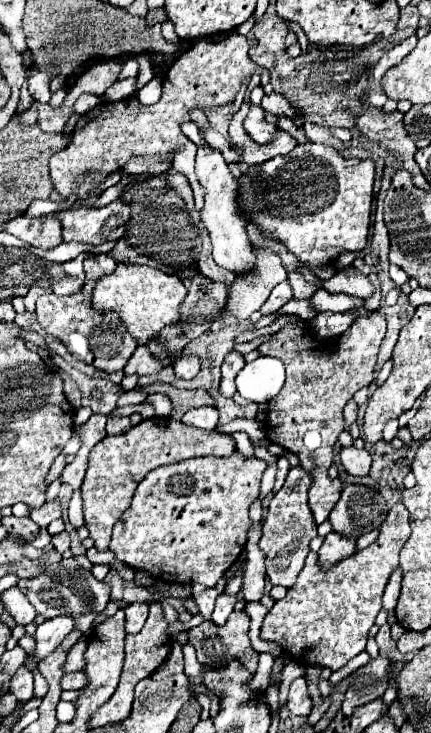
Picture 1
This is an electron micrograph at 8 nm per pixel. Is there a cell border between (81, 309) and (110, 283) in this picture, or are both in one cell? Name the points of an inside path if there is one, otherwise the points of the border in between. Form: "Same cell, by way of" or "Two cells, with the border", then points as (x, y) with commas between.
Two cells, with the border (117, 262), (114, 272), (98, 277), (98, 280), (94, 283), (90, 303), (99, 312), (114, 312), (124, 325)

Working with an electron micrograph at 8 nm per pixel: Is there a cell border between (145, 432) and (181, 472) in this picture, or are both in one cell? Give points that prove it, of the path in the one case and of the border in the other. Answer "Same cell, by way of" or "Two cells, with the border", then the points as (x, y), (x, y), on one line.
Two cells, with the border (132, 499), (139, 482), (149, 472), (161, 466), (176, 464), (177, 462), (184, 462), (193, 458), (207, 456), (229, 457), (233, 454)

